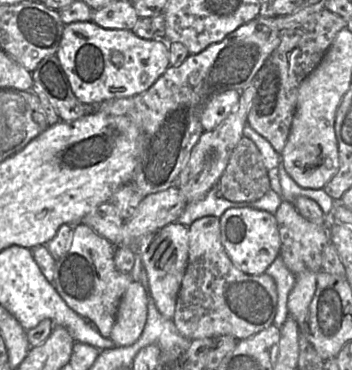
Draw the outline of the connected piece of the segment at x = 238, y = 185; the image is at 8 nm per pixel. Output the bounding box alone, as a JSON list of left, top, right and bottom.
[218,139,271,202]

